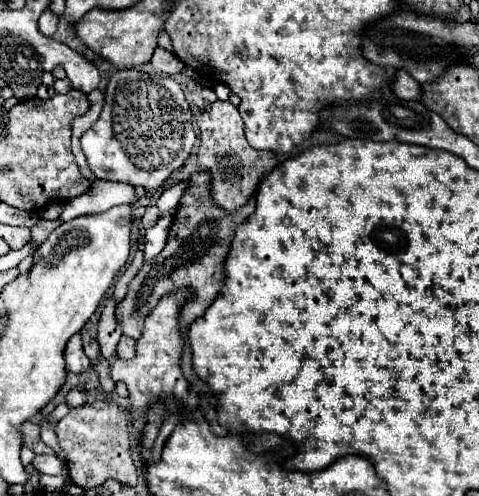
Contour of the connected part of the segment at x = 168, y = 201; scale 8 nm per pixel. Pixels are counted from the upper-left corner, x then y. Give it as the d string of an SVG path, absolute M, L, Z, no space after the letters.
M179 181L179 183L167 187L167 189L153 201L153 205L155 205L157 211L159 211L159 215L165 215L165 213L169 213L169 211L173 211L173 209L177 207L179 197L183 195L183 185L187 185L187 181Z

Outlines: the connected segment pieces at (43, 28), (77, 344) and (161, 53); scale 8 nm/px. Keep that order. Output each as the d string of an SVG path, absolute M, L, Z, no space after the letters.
M47 7L39 19L39 31L47 37L51 37L55 31L57 31L57 23L59 23L59 17Z
M73 335L65 347L65 363L67 363L67 371L71 373L85 373L91 369L91 361L83 351L83 343L81 343L81 335Z
M161 47L155 49L155 53L151 57L151 65L153 65L155 71L165 73L165 75L175 75L183 69L183 63L179 61L179 57L175 57L175 53L161 49Z

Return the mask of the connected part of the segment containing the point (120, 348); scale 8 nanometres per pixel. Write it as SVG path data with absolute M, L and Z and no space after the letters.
M121 337L119 345L117 345L117 355L121 359L133 359L135 357L135 343L137 341L131 337Z

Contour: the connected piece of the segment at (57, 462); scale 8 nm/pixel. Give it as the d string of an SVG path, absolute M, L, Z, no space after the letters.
M35 455L31 465L43 475L63 475L63 463L57 455Z

